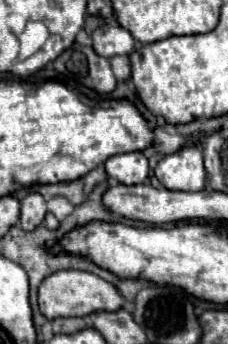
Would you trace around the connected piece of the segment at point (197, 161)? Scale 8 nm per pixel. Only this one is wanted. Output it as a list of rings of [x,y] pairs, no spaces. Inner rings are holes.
[[[184,147],[178,153],[166,155],[158,161],[154,175],[166,189],[200,191],[206,185],[206,171],[200,147]]]

